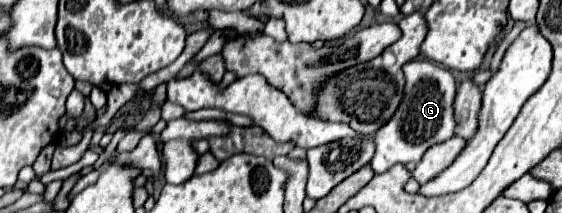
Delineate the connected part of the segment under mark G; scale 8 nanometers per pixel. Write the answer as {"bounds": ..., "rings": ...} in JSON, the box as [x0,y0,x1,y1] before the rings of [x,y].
{"bounds":[370,61,456,175],"rings":[[[410,61],[404,65],[406,93],[396,115],[376,131],[376,155],[370,163],[374,175],[388,171],[396,163],[418,163],[420,157],[432,145],[454,137],[454,117],[452,117],[452,97],[456,95],[456,81],[448,69],[440,69],[430,61]]]}

